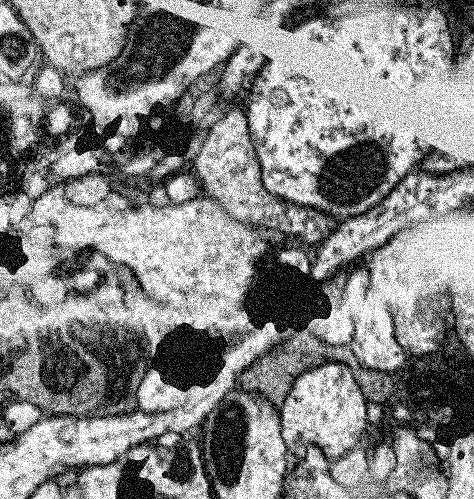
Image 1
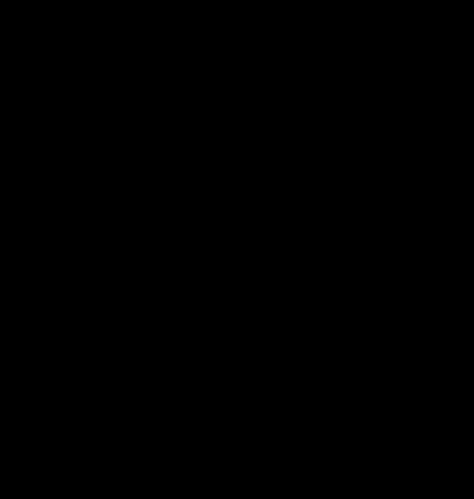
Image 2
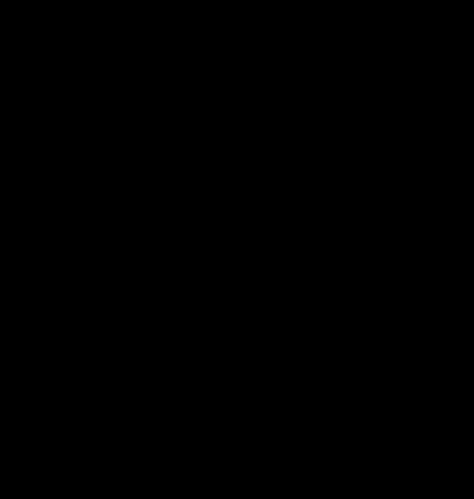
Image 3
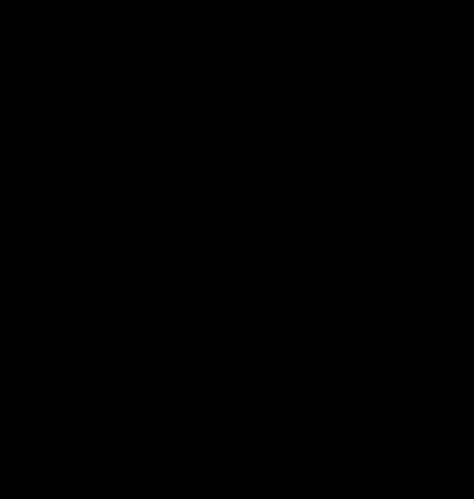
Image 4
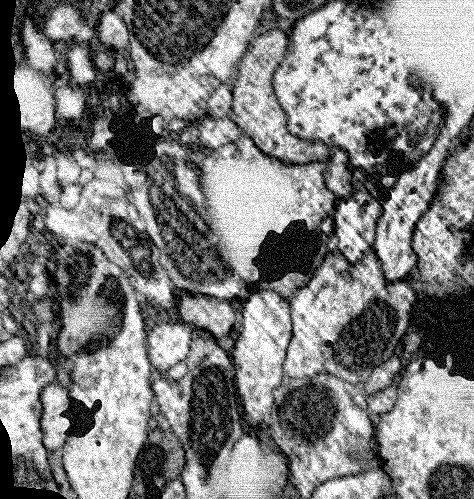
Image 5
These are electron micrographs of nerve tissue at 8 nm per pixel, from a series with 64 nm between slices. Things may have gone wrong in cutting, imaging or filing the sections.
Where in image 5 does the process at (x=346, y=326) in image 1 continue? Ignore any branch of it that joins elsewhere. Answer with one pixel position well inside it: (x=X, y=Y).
(x=355, y=216)

